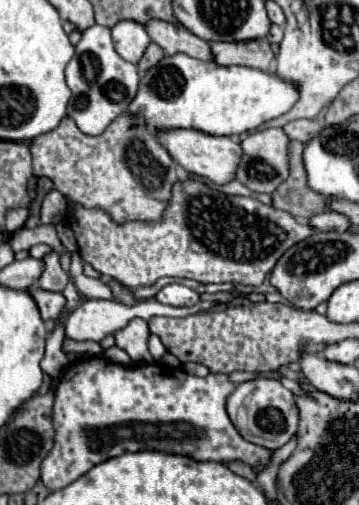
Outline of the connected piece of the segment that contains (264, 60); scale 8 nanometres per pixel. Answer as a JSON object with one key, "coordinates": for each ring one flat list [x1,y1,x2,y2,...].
{"coordinates":[[267,39,239,41,239,43,211,43,215,53,215,63,219,65,245,65,261,71,269,71,273,61,273,51]]}

